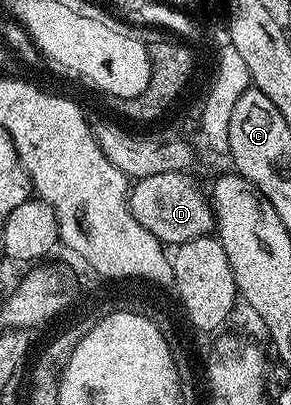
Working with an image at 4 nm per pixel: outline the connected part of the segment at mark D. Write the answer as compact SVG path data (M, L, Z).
M187 171L150 174L150 178L135 181L128 194L128 208L134 214L134 218L138 218L138 222L142 222L142 226L146 226L146 230L150 230L150 234L154 234L154 238L158 238L165 246L185 244L199 236L209 235L216 226L216 216L212 212L209 193L205 189L203 192L199 182L191 180L188 175Z

